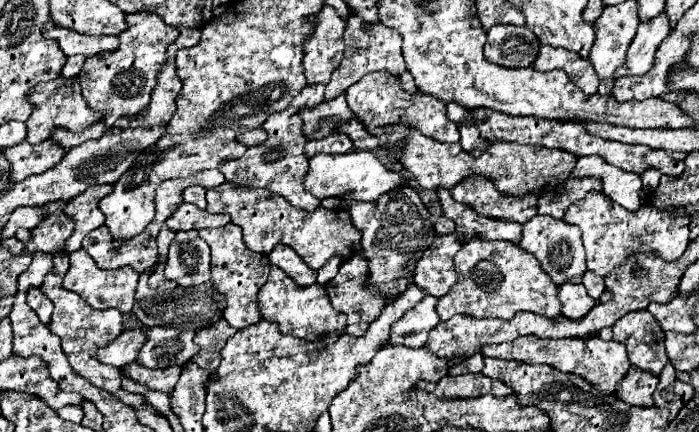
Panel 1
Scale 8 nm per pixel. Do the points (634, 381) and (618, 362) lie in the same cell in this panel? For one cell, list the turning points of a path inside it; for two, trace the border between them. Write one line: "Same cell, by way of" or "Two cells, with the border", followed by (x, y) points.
Two cells, with the border (616, 396), (619, 384), (623, 381), (623, 378), (627, 375), (627, 372), (630, 370), (630, 367), (632, 365)

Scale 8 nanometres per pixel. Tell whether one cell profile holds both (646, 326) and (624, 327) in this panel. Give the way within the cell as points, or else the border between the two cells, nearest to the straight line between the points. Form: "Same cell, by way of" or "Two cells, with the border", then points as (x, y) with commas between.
Same cell, by way of (635, 325)

